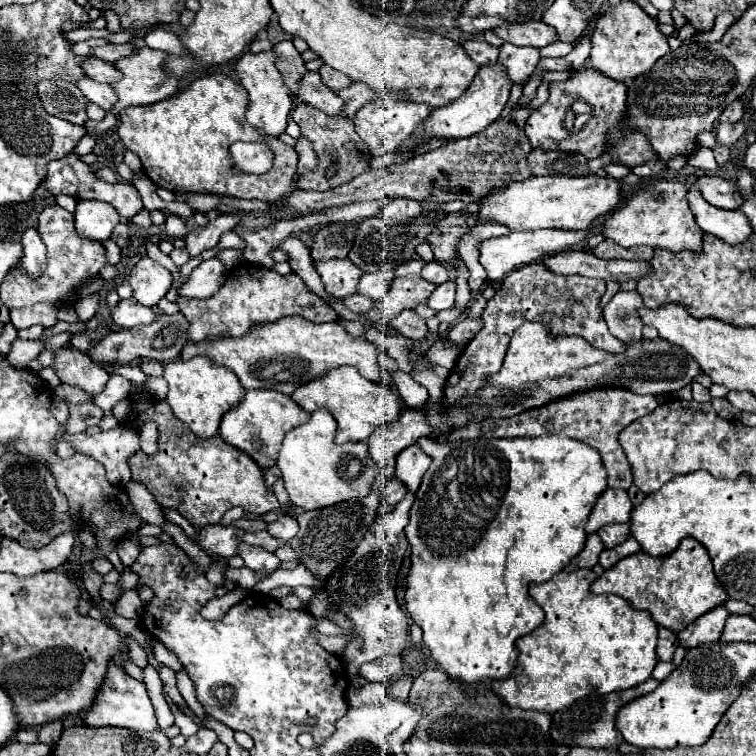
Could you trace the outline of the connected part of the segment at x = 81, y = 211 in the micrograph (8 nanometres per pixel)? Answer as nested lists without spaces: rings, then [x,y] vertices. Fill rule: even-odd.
[[[79,200],[75,210],[77,234],[89,240],[105,242],[119,224],[119,214],[111,204],[99,200]]]

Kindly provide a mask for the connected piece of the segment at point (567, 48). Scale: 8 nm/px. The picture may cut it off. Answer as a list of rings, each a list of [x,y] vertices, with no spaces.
[[[558,40],[549,46],[540,49],[541,57],[563,57],[566,56],[571,50],[573,50],[574,45],[572,43],[567,43]]]

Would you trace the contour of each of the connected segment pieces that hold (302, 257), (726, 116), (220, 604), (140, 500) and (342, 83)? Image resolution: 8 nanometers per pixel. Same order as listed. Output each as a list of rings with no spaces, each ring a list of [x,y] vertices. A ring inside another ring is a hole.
[[[289,236],[281,242],[281,250],[285,250],[289,256],[291,256],[291,268],[297,276],[301,276],[301,280],[307,284],[307,288],[317,294],[319,298],[323,298],[325,302],[333,302],[335,298],[331,294],[325,292],[323,288],[323,282],[321,282],[321,276],[317,274],[317,270],[313,268],[313,260],[311,260],[311,254],[309,254],[309,248],[295,236]]]
[[[735,100],[733,104],[729,104],[725,108],[725,112],[721,112],[721,118],[717,120],[719,124],[721,122],[739,122],[743,118],[743,104],[739,100]]]
[[[237,586],[235,590],[227,592],[227,594],[221,596],[221,598],[211,598],[211,600],[203,606],[201,616],[203,616],[205,620],[221,620],[221,618],[229,612],[229,608],[235,606],[243,596],[245,596],[245,590],[241,590],[241,588]]]
[[[129,480],[129,484],[125,484],[125,490],[127,490],[129,500],[133,504],[135,516],[141,522],[145,522],[145,524],[157,524],[157,526],[161,526],[165,522],[161,506],[155,504],[153,494],[147,492],[147,488],[143,484],[137,484],[137,482]]]
[[[323,64],[323,66],[319,68],[319,74],[321,74],[321,80],[325,82],[325,86],[329,86],[333,92],[351,86],[349,76],[345,76],[343,72],[337,72],[335,68],[329,68],[327,64]]]

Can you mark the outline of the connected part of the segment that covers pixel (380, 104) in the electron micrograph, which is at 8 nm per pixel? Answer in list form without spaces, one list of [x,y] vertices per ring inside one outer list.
[[[385,96],[385,98],[377,98],[369,104],[365,104],[353,118],[355,122],[355,132],[361,136],[361,140],[369,146],[373,156],[385,156],[395,152],[397,144],[401,144],[401,140],[407,140],[413,134],[413,128],[417,128],[417,124],[421,124],[421,120],[425,120],[425,116],[429,116],[429,106],[427,104],[413,104],[413,102],[405,102],[399,100],[397,96]]]

